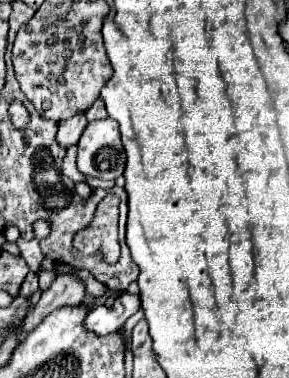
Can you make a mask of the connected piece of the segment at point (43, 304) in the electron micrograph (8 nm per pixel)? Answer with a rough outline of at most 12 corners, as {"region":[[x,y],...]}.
{"region":[[59,274],[23,320],[21,334],[51,312],[83,304],[83,284]]}

